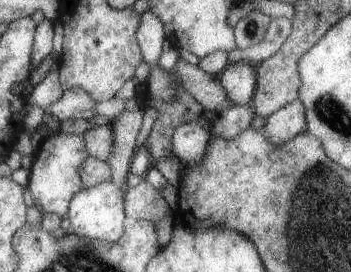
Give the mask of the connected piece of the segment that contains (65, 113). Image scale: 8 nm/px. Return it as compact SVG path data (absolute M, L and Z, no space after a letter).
M69 89L69 91L63 91L63 97L49 105L45 115L51 115L55 119L65 121L65 119L87 119L91 121L97 111L95 111L97 103L89 97L89 93L85 89Z

